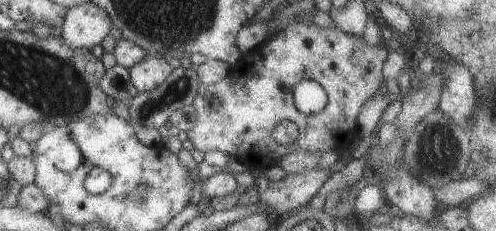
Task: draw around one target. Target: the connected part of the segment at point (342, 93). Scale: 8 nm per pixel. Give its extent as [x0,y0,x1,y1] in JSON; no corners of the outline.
[186,20,388,170]

